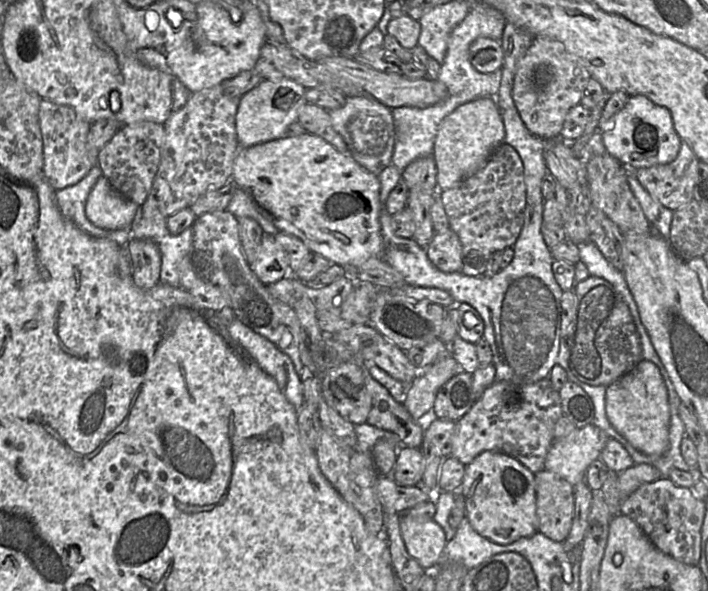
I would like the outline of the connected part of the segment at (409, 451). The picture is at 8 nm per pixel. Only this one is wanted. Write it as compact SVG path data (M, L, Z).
M399 447L393 480L400 486L418 485L423 471L424 457L421 448Z

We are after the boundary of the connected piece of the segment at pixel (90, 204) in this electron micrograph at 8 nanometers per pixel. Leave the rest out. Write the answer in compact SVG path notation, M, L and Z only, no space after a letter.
M100 176L85 204L90 222L101 229L120 230L131 227L140 206L124 197L109 180Z

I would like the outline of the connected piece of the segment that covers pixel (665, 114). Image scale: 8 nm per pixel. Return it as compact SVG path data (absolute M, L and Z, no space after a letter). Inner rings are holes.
M632 95L624 108L602 133L607 152L627 168L648 168L667 164L677 157L682 139L674 129L669 109L653 103L644 95Z

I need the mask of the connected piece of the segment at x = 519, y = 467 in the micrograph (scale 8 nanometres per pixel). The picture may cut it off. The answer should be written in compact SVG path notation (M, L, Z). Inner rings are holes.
M483 451L465 469L459 490L465 498L465 515L481 536L507 545L538 532L534 473L517 459L501 452Z

